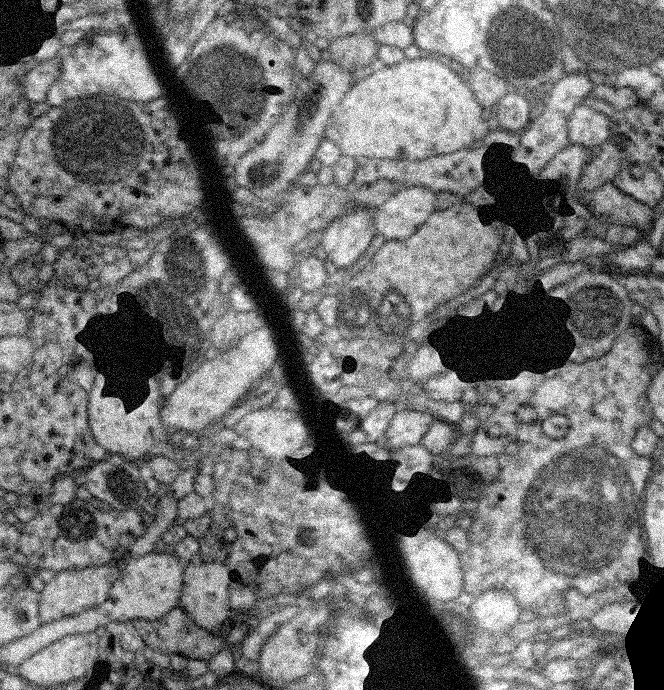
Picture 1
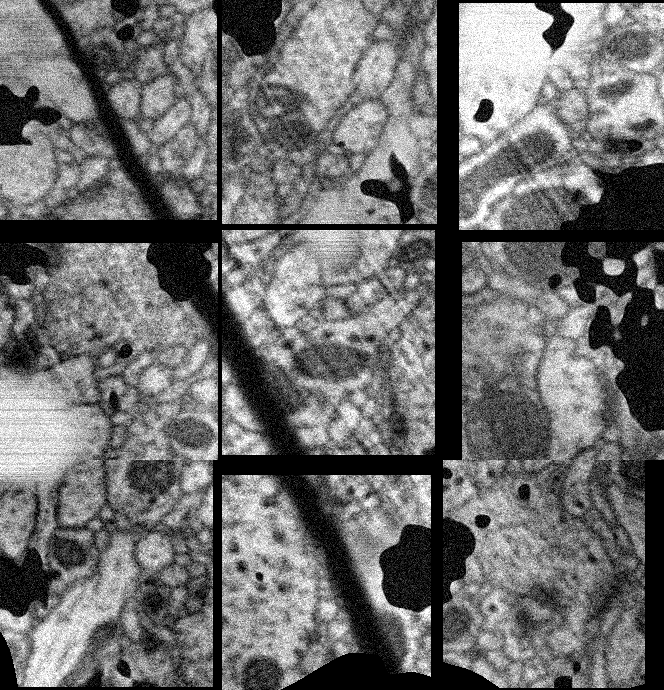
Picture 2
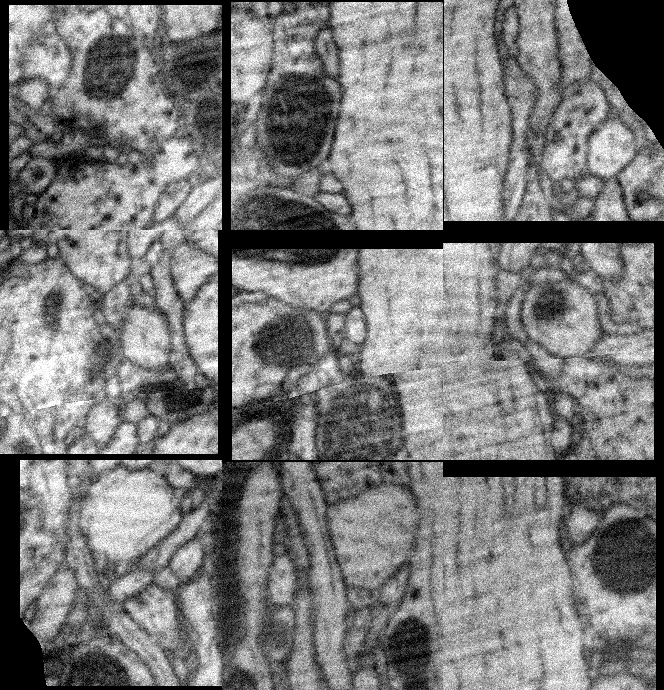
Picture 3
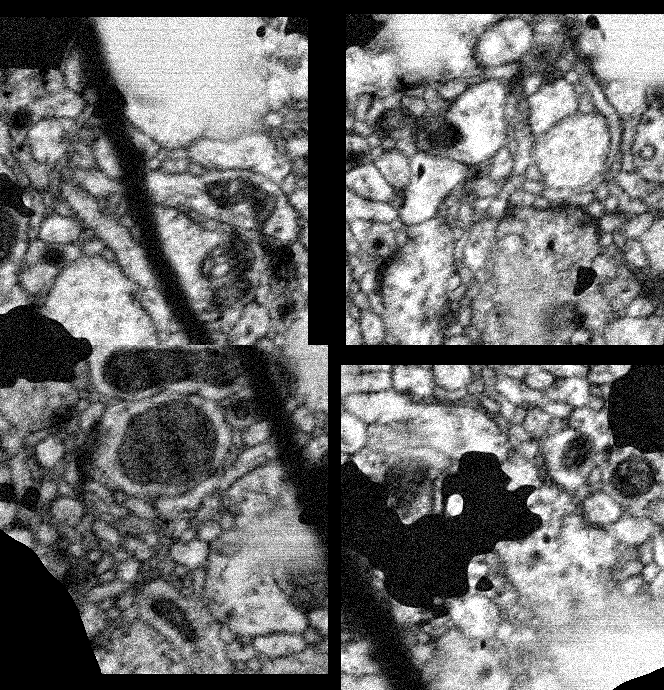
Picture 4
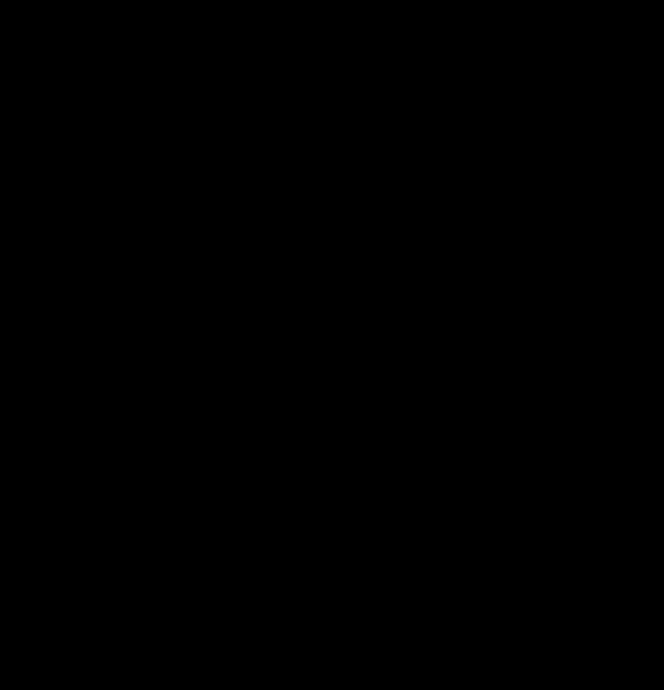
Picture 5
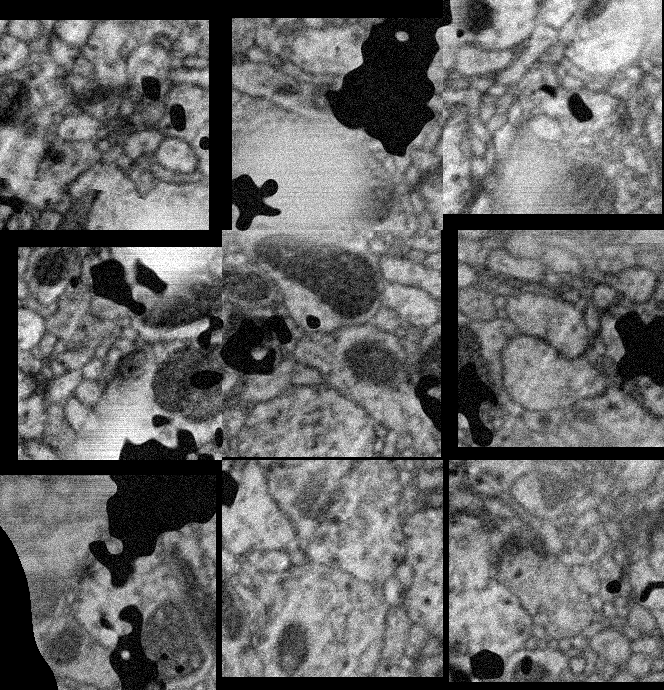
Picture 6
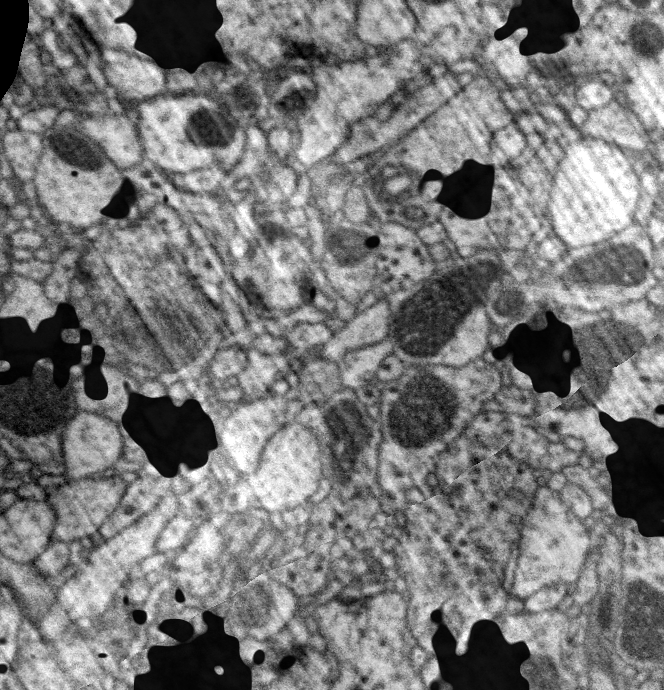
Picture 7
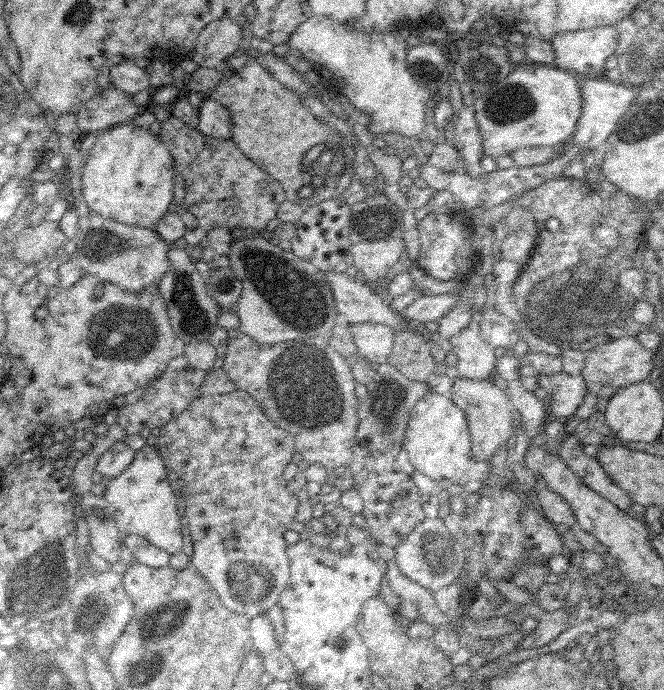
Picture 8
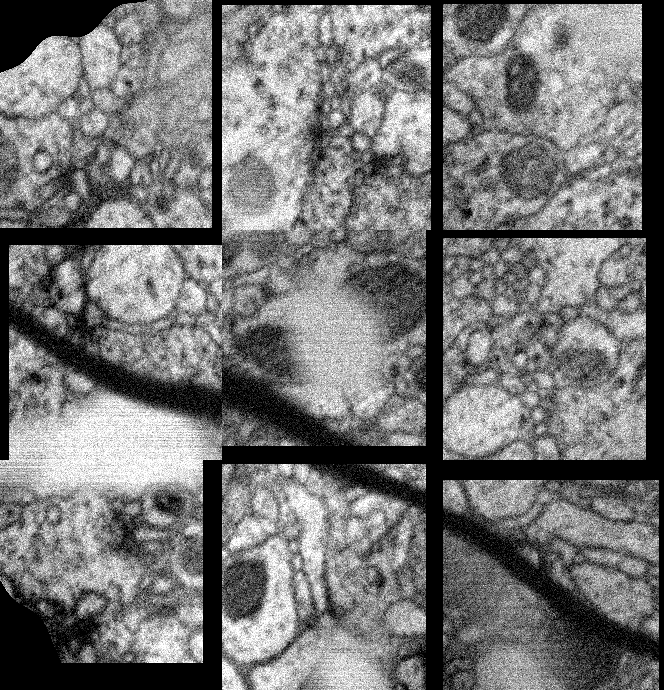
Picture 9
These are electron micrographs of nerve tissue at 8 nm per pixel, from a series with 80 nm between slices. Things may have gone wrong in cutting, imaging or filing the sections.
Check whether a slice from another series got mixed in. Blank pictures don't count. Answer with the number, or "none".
3

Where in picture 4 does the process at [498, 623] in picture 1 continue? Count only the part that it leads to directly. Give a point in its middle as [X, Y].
[507, 41]

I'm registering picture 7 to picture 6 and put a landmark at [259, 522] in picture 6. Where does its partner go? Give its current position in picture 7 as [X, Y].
[539, 561]

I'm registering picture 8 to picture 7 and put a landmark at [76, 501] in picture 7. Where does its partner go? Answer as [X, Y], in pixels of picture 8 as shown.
[657, 473]

